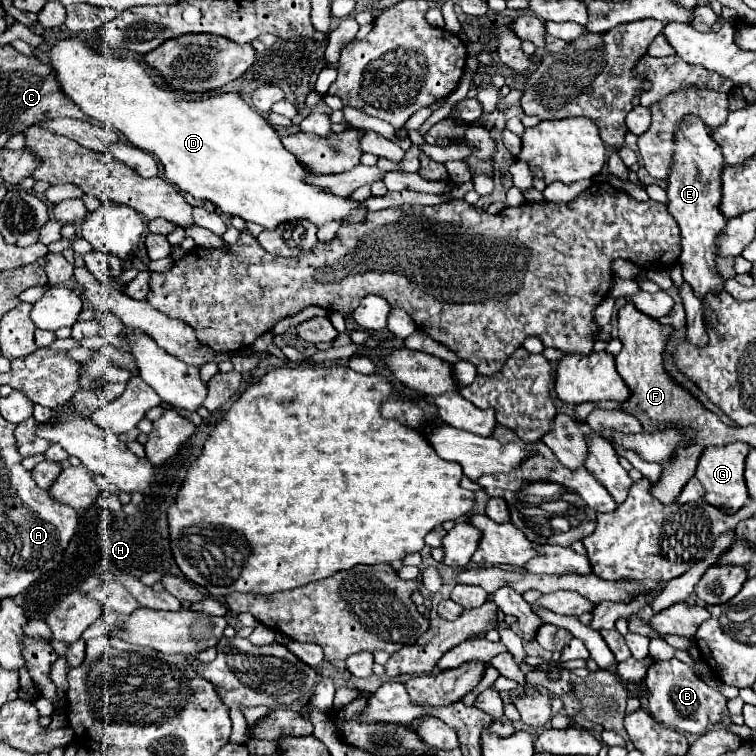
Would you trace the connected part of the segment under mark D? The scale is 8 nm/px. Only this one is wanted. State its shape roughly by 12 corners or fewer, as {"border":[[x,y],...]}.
{"border":[[50,51],[62,91],[226,217],[364,223],[238,93],[178,99],[137,54]]}

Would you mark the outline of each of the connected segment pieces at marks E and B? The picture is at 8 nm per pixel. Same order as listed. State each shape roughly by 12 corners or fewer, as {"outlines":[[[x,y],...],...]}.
{"outlines":[[[702,119],[674,131],[668,211],[682,275],[702,303],[722,293],[724,155]],[[678,659],[648,667],[648,711],[702,735],[728,715],[726,697]]]}

